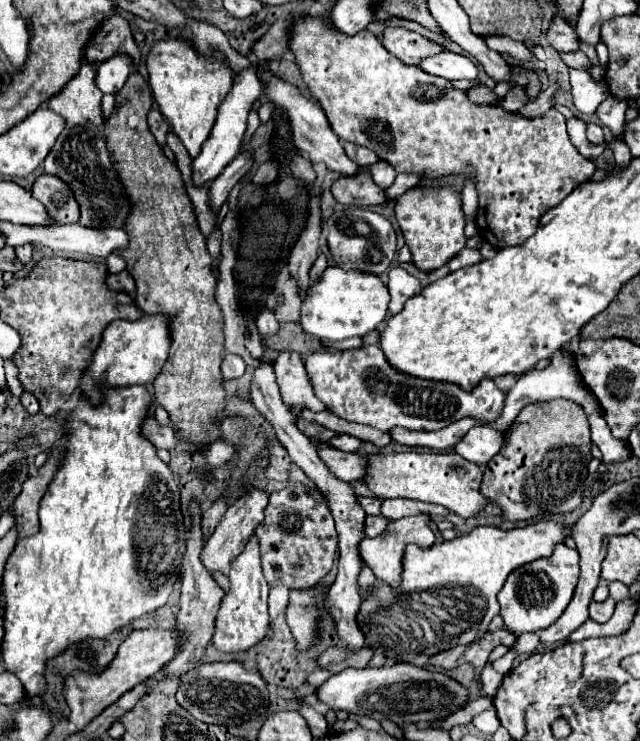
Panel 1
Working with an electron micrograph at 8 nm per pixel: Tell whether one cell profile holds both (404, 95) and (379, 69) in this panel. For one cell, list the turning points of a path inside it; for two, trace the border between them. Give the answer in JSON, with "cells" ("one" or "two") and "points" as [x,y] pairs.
{"cells":"one","points":[[398,76]]}

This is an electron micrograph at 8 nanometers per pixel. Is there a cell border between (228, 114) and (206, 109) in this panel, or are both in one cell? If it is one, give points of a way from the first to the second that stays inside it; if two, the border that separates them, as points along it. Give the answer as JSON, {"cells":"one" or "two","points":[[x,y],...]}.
{"cells":"two","points":[[208,138],[212,133],[214,124],[216,124],[217,111],[220,109],[222,100],[225,99],[225,95],[229,94],[229,89],[232,87]]}

